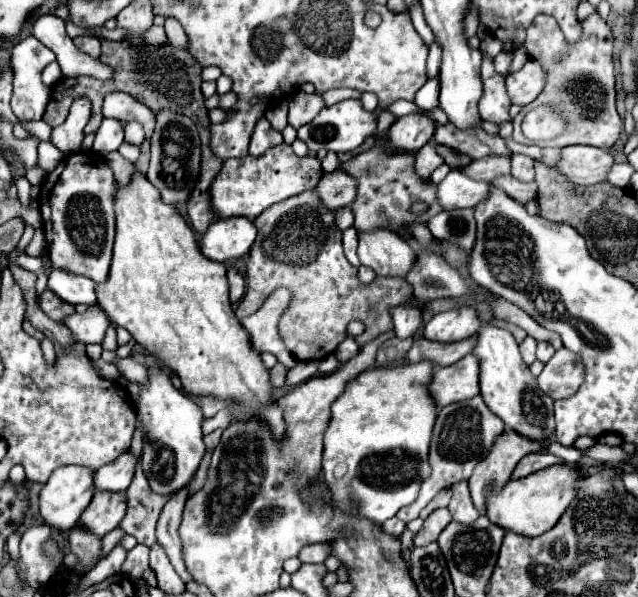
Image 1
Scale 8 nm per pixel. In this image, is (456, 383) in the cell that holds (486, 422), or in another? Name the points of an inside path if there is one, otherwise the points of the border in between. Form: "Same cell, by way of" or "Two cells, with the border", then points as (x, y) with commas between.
Two cells, with the border (439, 409), (443, 408), (444, 406), (447, 406), (448, 404), (453, 404), (464, 400), (470, 400), (470, 398), (474, 398), (474, 396), (480, 395)

